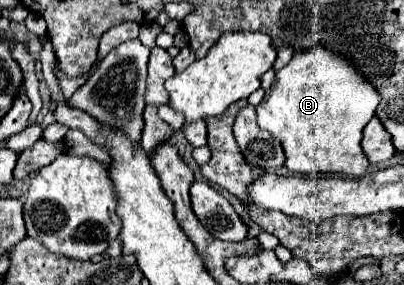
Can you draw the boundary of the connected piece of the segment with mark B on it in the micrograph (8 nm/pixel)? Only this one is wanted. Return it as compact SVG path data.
M313 47L299 51L289 65L277 71L277 79L257 105L257 123L281 141L285 151L285 167L291 173L361 177L369 171L369 159L361 149L363 127L375 115L381 97L371 83L343 57Z

